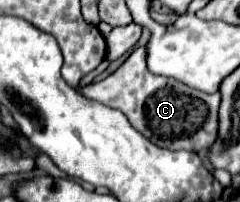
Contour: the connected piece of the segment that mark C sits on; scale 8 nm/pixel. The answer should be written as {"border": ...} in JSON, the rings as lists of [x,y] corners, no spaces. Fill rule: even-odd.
{"border":[[[138,47],[130,53],[130,57],[106,79],[88,85],[88,89],[80,89],[88,99],[104,103],[112,109],[120,109],[134,129],[138,129],[146,139],[154,145],[178,151],[206,151],[206,145],[212,145],[216,139],[216,121],[218,121],[218,105],[220,93],[208,95],[196,91],[172,77],[154,75],[146,65],[146,47]]]}

